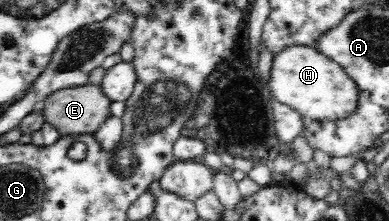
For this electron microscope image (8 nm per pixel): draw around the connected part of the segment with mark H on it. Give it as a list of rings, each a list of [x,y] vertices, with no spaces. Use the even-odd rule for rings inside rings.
[[[290,44],[272,52],[272,69],[266,86],[274,100],[294,108],[306,120],[344,119],[357,110],[356,83],[335,60],[314,46]]]

